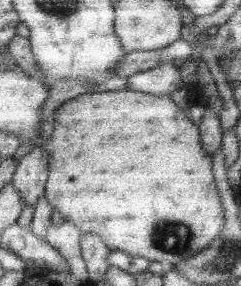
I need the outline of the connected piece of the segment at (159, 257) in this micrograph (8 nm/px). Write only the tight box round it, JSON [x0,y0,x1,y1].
[42,89,224,267]

